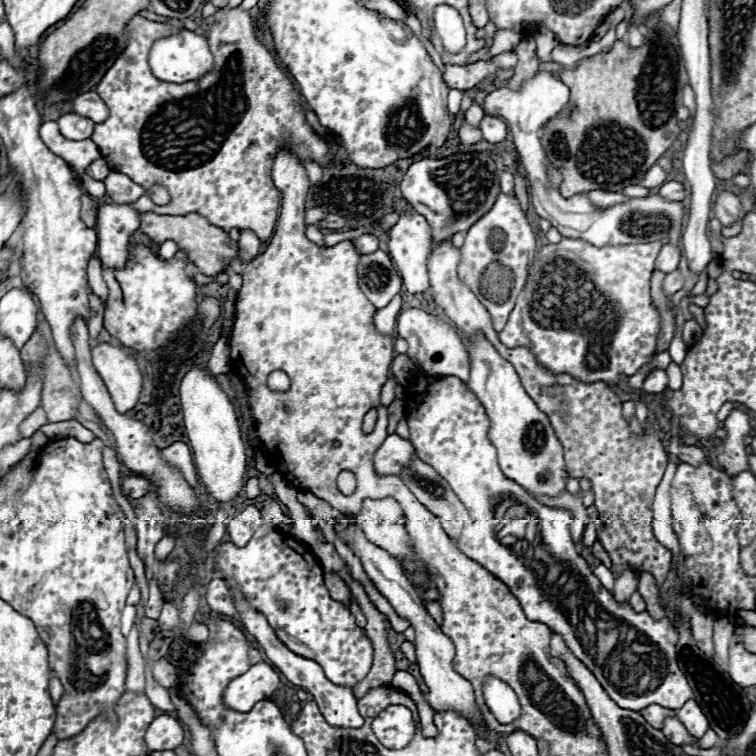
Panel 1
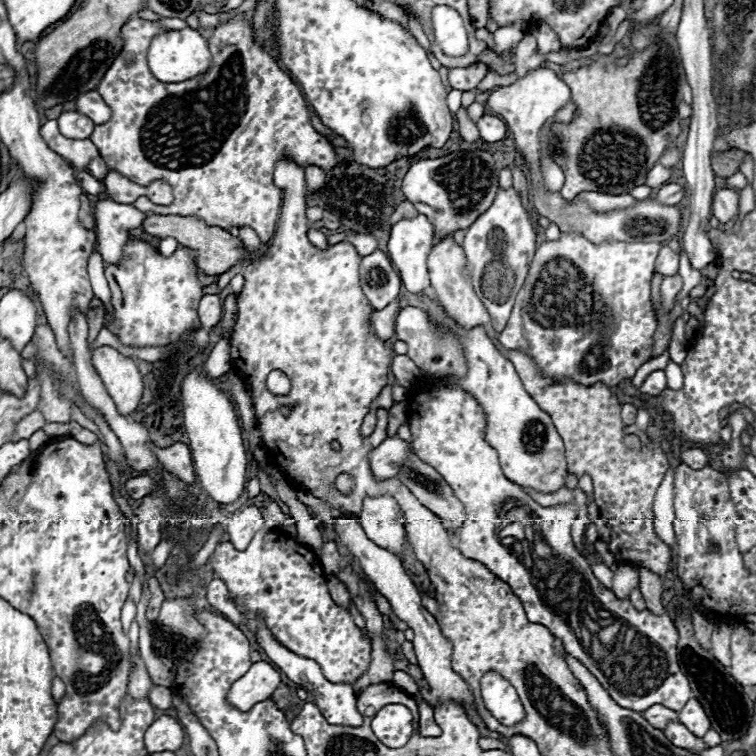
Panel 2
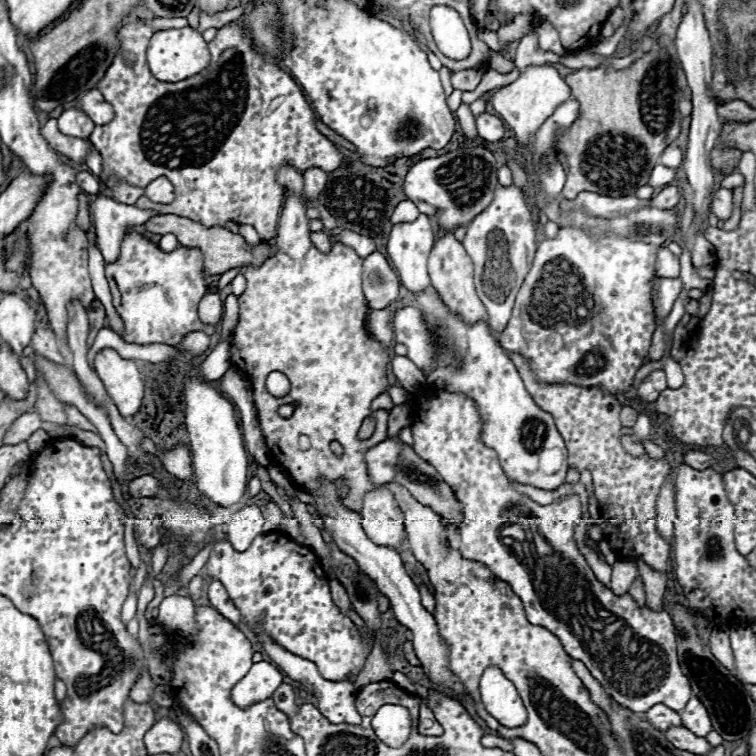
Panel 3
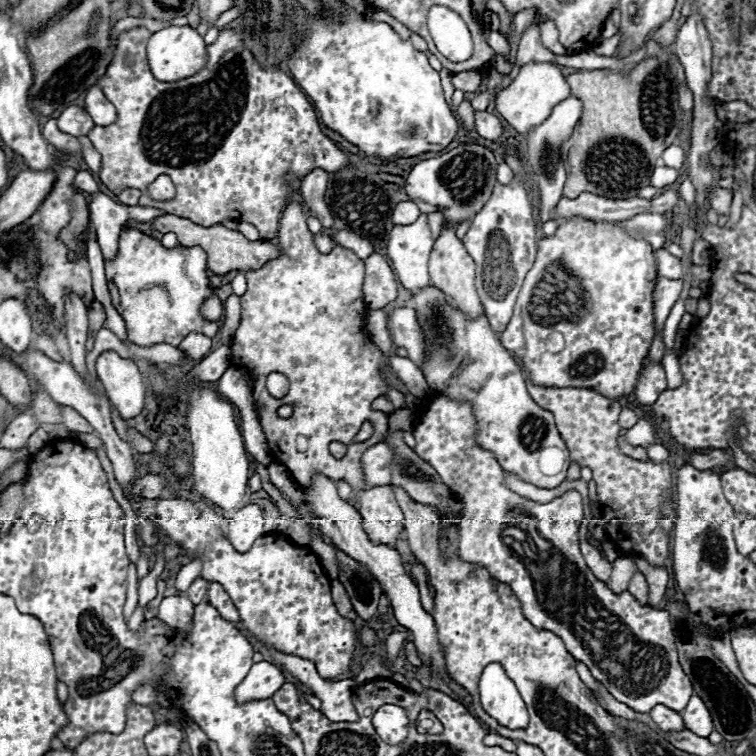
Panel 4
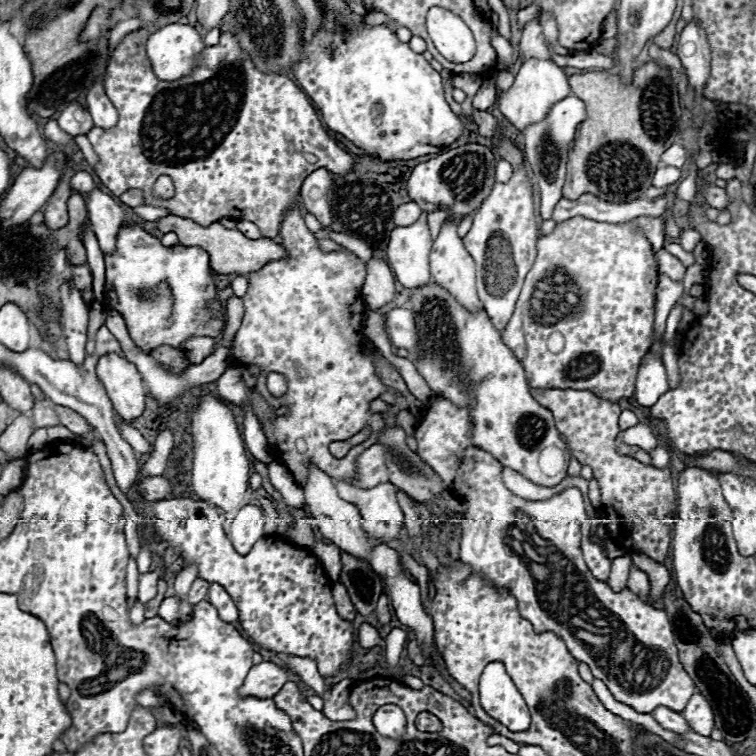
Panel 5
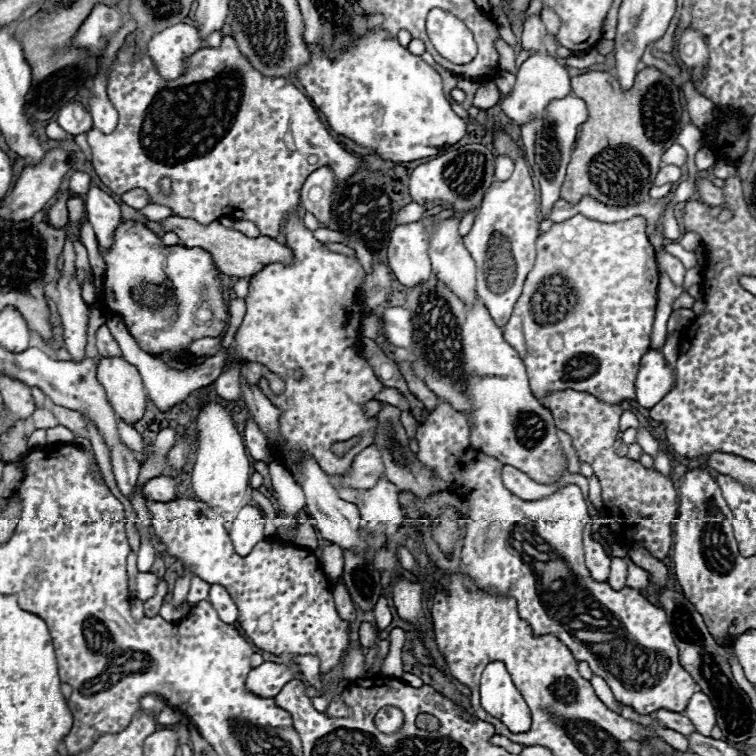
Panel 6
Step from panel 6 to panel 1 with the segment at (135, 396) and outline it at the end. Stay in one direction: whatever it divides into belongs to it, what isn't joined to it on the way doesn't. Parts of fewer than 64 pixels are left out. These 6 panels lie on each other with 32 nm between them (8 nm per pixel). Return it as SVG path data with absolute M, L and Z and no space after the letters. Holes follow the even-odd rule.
M112 344L94 346L92 360L116 404L116 410L122 414L130 412L138 404L142 392L142 374L136 360Z

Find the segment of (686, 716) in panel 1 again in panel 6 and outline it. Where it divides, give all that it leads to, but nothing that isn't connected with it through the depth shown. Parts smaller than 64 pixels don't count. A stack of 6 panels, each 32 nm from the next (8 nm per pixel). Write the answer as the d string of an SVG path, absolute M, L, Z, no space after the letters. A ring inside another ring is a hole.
M696 692L690 702L688 708L684 710L684 714L692 720L692 724L696 726L696 730L702 736L710 736L710 730L716 726L716 718L714 718L714 704L712 700L704 694L704 692Z

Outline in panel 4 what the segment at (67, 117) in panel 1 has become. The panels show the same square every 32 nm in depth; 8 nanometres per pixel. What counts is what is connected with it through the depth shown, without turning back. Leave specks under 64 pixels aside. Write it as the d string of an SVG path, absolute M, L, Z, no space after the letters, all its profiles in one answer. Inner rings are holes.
M68 106L58 118L58 128L70 136L88 136L88 132L94 128L94 122L84 108Z

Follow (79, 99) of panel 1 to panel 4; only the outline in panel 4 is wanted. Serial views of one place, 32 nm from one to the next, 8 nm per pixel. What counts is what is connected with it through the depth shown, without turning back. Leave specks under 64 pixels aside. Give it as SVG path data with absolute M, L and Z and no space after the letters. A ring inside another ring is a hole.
M92 86L86 92L84 108L92 116L96 126L110 126L110 124L116 122L116 108L106 100L106 96L104 96L100 86Z

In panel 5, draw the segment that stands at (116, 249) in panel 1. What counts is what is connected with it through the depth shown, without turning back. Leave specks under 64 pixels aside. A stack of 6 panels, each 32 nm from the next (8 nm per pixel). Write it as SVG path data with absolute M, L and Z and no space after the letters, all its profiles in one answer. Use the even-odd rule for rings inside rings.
M94 188L86 198L88 222L96 232L100 248L104 254L112 254L116 246L118 228L124 224L124 210L114 202L112 196ZM140 206L140 208L134 208L134 212L144 218L144 220L160 220L160 216L168 216L170 212L166 208L160 208L160 206Z

